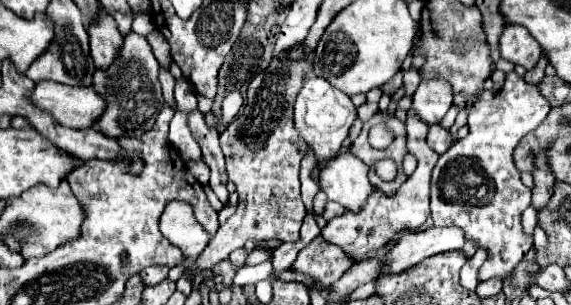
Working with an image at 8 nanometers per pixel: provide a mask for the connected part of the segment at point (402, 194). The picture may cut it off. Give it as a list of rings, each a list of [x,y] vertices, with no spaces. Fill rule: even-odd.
[[[408,110],[408,120],[405,125],[409,153],[418,158],[416,172],[406,178],[406,182],[398,188],[398,192],[394,196],[386,196],[382,190],[374,188],[360,212],[346,210],[342,216],[328,220],[328,224],[320,232],[328,244],[338,246],[348,256],[364,256],[364,254],[376,252],[376,250],[384,248],[388,242],[392,242],[396,238],[396,234],[400,234],[404,230],[420,228],[426,222],[426,218],[430,216],[430,206],[428,206],[430,186],[428,184],[430,184],[430,172],[434,168],[434,162],[438,160],[438,154],[426,144],[428,126],[424,122],[418,122],[418,118],[414,118],[412,110]]]

